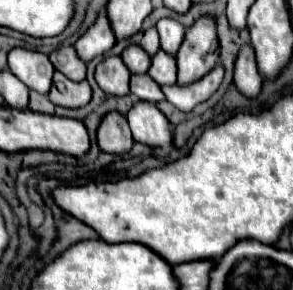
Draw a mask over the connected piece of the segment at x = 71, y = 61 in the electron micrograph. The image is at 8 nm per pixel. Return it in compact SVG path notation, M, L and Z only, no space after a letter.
M59 47L49 55L53 67L61 71L71 81L83 81L85 79L85 63L79 59L75 47Z

